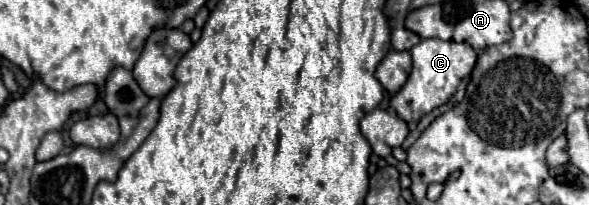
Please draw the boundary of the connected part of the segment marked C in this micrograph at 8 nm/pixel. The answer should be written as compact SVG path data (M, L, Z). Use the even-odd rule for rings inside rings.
M426 38L420 40L412 50L412 72L406 84L390 98L390 108L398 118L406 124L418 124L426 114L434 108L446 104L458 90L460 82L470 76L476 64L476 52L470 44L454 42L454 40L440 40L440 38Z

